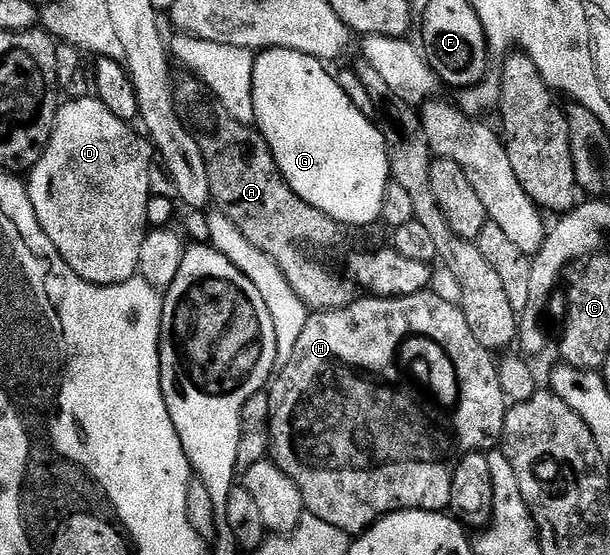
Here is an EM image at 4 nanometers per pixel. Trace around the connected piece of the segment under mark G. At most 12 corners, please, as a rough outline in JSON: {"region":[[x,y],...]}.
{"region":[[259,52],[255,126],[345,228],[381,218],[381,128],[321,60]]}

